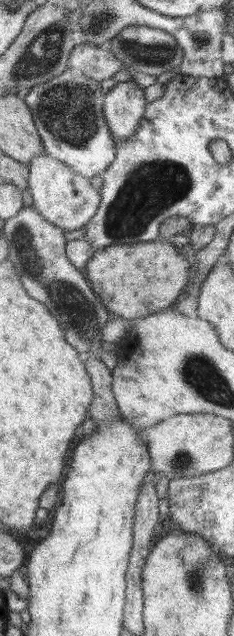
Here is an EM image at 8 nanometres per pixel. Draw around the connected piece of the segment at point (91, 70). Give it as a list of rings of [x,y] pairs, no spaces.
[[[88,44],[75,46],[68,62],[68,68],[97,82],[112,78],[124,65],[113,53]]]

